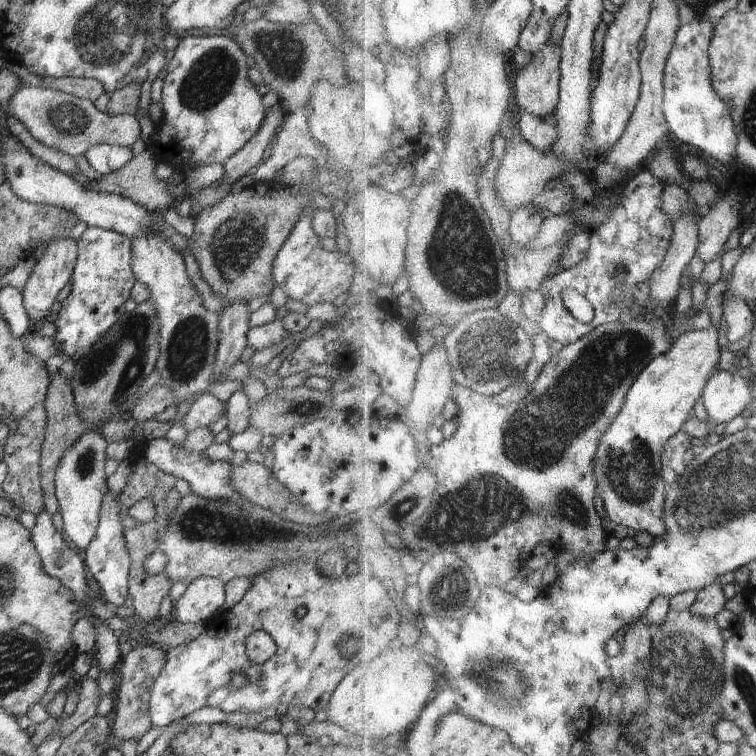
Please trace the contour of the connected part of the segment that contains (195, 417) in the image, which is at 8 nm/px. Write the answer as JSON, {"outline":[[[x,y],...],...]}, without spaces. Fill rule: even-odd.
{"outline":[[[209,392],[201,395],[196,398],[188,413],[183,416],[182,424],[187,431],[208,427],[209,424],[217,422],[226,414],[225,402],[220,401]]]}

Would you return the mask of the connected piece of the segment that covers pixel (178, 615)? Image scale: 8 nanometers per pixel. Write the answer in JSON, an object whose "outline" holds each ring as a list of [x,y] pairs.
{"outline":[[[200,577],[187,584],[179,600],[174,601],[173,617],[181,623],[204,623],[224,604],[224,585],[214,577]]]}

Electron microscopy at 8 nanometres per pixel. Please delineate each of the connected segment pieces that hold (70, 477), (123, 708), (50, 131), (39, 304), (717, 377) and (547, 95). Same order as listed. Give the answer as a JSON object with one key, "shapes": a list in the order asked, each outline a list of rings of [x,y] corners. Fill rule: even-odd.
{"shapes":[[[[96,429],[84,434],[60,458],[60,464],[55,474],[55,494],[60,516],[67,540],[80,553],[88,548],[88,544],[96,536],[96,528],[102,508],[104,492],[108,491],[106,466],[106,446],[108,443]]],[[[146,642],[141,647],[134,648],[122,658],[120,668],[120,684],[118,684],[118,694],[116,696],[116,707],[114,707],[113,732],[117,740],[140,740],[151,727],[150,718],[150,694],[152,686],[160,676],[162,668],[166,666],[167,650],[160,646]]],[[[19,87],[8,102],[8,114],[20,120],[36,140],[74,158],[85,154],[92,146],[106,144],[131,147],[140,139],[141,130],[136,117],[100,112],[92,101],[56,88]]],[[[56,238],[48,242],[45,252],[40,260],[36,262],[34,270],[28,282],[26,282],[23,296],[23,305],[27,315],[31,318],[33,325],[40,325],[44,320],[50,319],[50,308],[56,302],[56,296],[60,290],[70,282],[76,259],[78,258],[78,242],[73,238]]],[[[742,370],[713,373],[702,398],[713,424],[729,423],[750,407],[753,400],[751,380]]],[[[548,45],[516,76],[518,103],[523,113],[546,116],[555,113],[561,101],[562,49]]]]}

